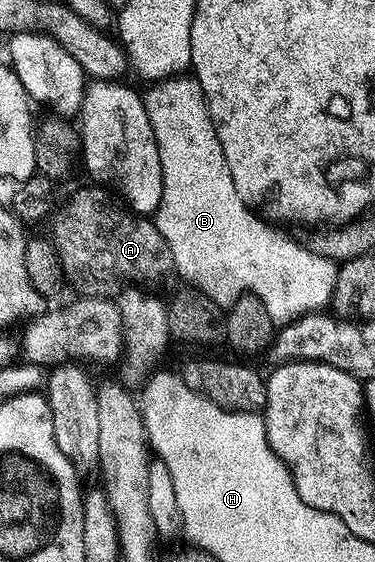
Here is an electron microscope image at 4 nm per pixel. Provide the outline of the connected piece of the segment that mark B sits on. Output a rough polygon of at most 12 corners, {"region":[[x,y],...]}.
{"region":[[193,75],[144,93],[174,272],[278,326],[339,265],[242,201]]}

